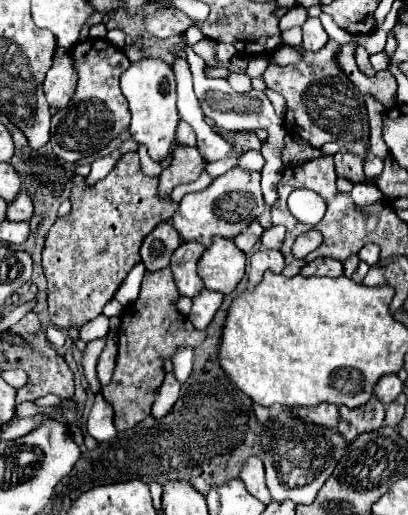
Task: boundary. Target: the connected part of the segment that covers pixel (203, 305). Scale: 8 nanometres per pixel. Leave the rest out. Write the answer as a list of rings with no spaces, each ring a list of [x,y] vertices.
[[[203,290],[199,296],[193,298],[193,308],[189,314],[189,320],[193,322],[193,326],[197,330],[205,330],[213,316],[217,314],[219,306],[223,302],[223,294],[221,292],[211,292],[211,290]]]

